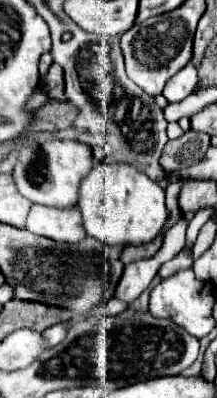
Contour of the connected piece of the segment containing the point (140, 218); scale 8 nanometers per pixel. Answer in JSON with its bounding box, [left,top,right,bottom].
[77,163,167,245]

